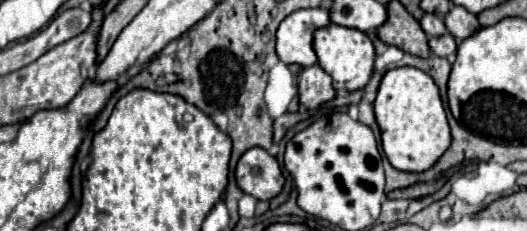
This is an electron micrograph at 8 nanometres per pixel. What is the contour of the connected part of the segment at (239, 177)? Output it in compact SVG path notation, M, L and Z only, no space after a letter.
M250 148L236 164L236 184L256 200L270 200L284 188L284 176L274 156L264 148Z

